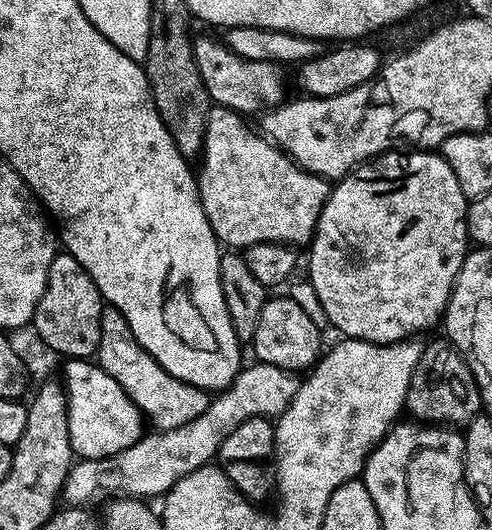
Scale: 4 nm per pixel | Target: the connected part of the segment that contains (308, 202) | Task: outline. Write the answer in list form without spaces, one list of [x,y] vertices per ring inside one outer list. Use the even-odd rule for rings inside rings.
[[[211,105],[200,155],[202,171],[199,169],[196,174],[198,195],[208,216],[208,224],[219,243],[226,248],[245,248],[265,242],[285,242],[287,246],[305,247],[314,237],[318,217],[332,189],[331,183],[312,172],[301,170],[279,146],[275,146],[255,127],[254,131],[246,122],[249,121],[236,110]]]

